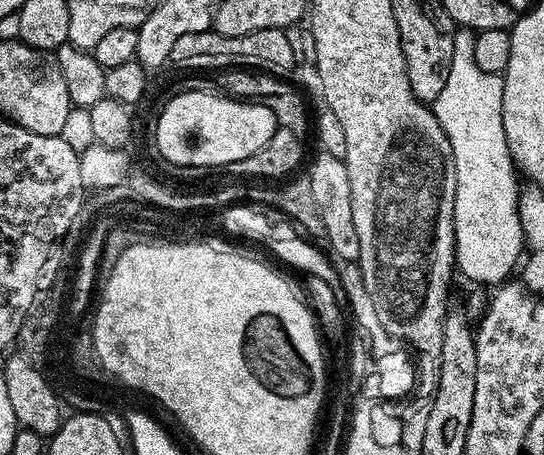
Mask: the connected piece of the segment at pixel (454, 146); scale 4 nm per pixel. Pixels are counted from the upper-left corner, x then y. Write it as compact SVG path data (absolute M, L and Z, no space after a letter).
M458 27L453 33L453 41L455 42L455 50L451 58L451 74L447 74L447 83L443 85L443 91L439 93L439 98L431 105L433 113L439 118L439 126L443 126L443 130L447 134L447 138L451 142L451 150L453 151L453 161L455 162L455 202L453 203L453 229L455 230L455 254L457 262L456 271L461 272L467 279L473 283L473 286L481 286L477 284L493 284L492 286L500 286L510 279L509 276L518 271L519 265L523 260L523 253L526 251L525 235L523 234L523 226L519 222L519 173L513 166L511 158L511 150L507 146L507 134L503 134L503 86L504 79L496 72L484 72L479 70L478 64L475 62L475 35L470 29Z

